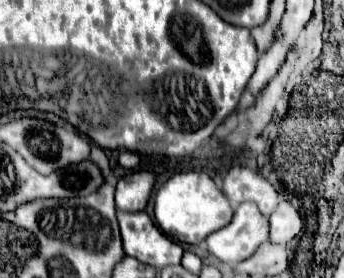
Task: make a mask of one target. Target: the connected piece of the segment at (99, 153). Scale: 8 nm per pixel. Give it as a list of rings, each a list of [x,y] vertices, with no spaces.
[[[91,143],[90,158],[95,164],[98,165],[98,167],[100,168],[102,172],[103,177],[105,178],[105,180],[107,180],[110,173],[108,158],[104,154],[102,149],[93,143]]]

